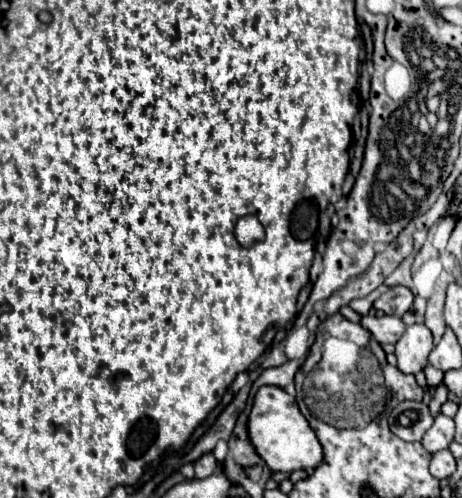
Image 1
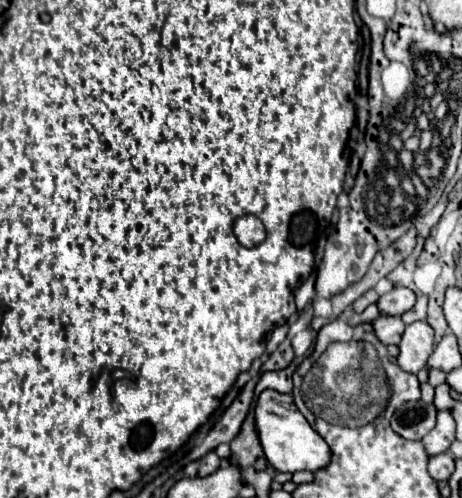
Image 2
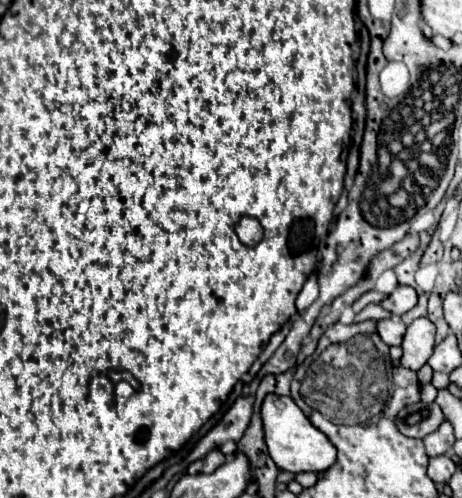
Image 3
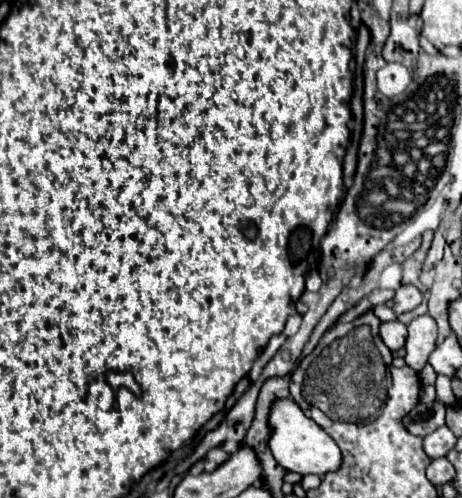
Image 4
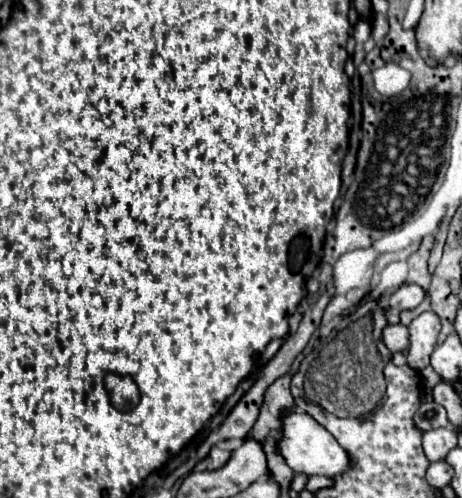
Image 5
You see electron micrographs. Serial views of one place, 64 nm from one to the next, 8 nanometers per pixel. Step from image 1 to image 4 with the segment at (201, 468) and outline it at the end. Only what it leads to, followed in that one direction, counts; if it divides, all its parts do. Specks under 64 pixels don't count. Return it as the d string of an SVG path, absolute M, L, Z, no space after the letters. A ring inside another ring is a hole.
M212 448L208 454L206 454L206 458L204 458L204 462L206 462L206 470L208 472L212 472L212 470L216 470L222 462L226 462L226 458L228 458L228 454L222 450L222 448Z

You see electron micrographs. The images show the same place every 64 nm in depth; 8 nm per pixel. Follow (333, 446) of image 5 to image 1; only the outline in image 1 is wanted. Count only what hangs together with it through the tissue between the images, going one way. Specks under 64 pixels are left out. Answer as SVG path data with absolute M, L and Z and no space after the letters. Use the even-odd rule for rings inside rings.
M264 386L256 392L252 410L248 414L248 436L256 454L268 464L272 472L314 470L322 462L322 446L300 414L296 398L276 386Z

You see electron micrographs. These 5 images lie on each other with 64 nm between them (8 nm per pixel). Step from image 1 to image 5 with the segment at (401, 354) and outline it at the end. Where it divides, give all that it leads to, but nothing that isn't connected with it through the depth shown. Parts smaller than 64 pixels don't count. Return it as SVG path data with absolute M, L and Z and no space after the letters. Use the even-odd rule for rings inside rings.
M424 312L418 318L412 320L410 328L410 346L408 346L408 364L414 370L422 370L430 364L430 354L436 346L438 332L440 332L440 320L434 312Z

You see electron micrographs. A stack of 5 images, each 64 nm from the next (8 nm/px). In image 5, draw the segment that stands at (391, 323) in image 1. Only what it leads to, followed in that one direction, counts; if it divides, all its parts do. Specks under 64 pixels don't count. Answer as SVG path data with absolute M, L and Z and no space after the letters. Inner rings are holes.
M388 324L382 332L382 340L384 344L392 350L392 352L402 352L408 348L408 328L404 324Z

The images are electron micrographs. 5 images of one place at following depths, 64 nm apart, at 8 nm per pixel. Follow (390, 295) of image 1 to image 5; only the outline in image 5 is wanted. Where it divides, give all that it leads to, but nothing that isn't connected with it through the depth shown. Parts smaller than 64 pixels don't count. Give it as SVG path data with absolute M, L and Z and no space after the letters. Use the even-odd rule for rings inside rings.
M402 284L392 296L390 296L390 306L396 312L404 312L404 310L412 310L416 308L422 300L424 300L424 290L416 284Z

